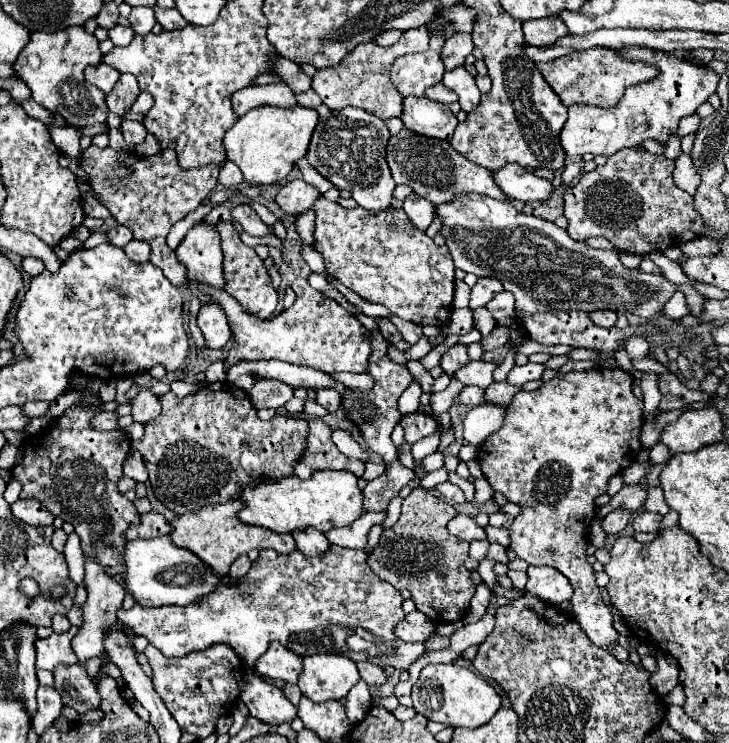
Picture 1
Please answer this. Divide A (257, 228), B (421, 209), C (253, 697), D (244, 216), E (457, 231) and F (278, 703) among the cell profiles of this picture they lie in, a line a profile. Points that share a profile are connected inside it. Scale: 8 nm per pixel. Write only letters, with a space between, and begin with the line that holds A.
A D
B
C F
E

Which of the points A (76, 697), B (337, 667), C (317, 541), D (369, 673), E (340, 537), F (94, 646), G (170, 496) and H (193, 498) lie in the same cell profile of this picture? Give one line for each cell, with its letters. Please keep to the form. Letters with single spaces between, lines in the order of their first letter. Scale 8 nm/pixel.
A
B
C
D
E
F
G H

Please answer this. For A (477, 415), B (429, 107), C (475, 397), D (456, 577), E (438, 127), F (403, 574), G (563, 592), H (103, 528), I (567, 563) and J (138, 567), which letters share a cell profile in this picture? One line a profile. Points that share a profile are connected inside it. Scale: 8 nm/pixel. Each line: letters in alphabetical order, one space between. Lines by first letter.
A
B E
C
D F
G
H
I
J

